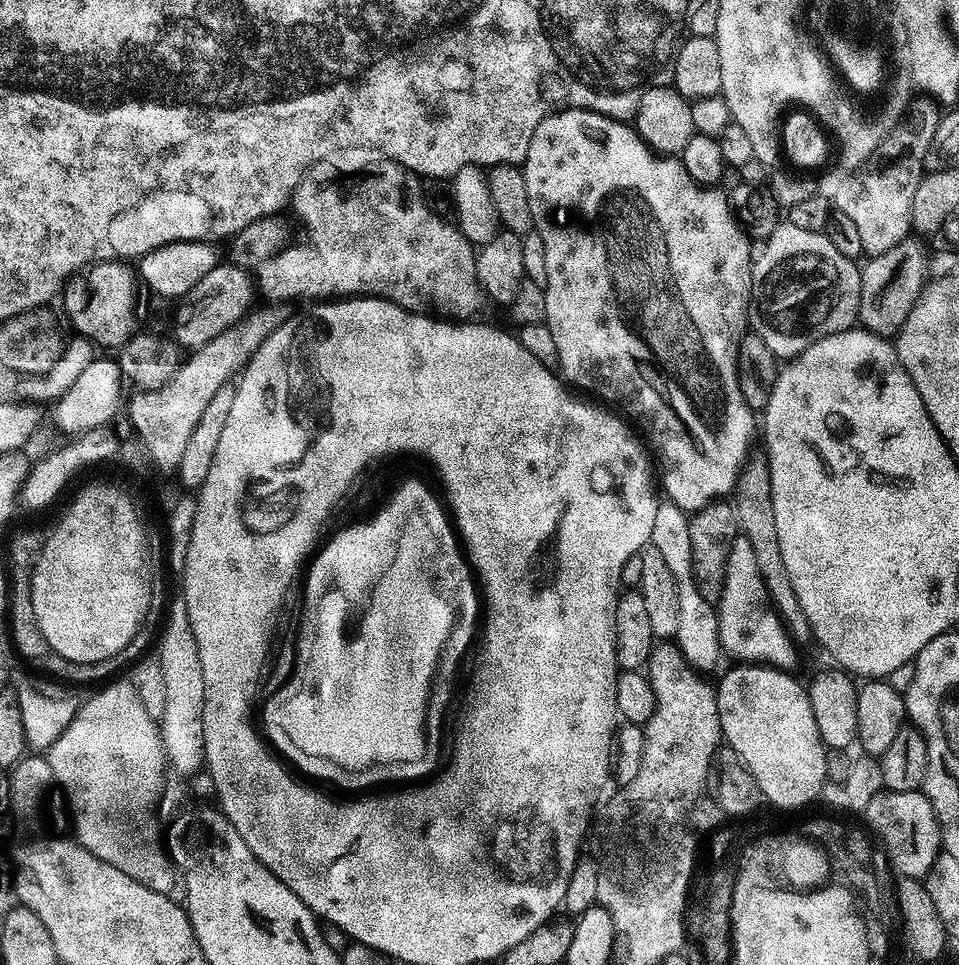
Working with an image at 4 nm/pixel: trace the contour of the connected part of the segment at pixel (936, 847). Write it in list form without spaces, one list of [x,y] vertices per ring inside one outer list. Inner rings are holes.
[[[881,790],[874,798],[870,798],[870,806],[866,809],[868,824],[880,835],[880,840],[884,843],[884,848],[888,851],[888,860],[901,872],[904,878],[922,878],[934,866],[936,857],[942,851],[942,841],[940,838],[940,823],[936,820],[936,815],[932,809],[932,803],[923,791],[918,792],[889,792]]]

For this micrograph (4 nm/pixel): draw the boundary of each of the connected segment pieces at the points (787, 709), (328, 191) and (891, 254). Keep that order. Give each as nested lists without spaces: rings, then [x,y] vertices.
[[[740,662],[735,665],[724,677],[721,678],[720,684],[716,688],[716,705],[718,706],[718,714],[720,715],[720,734],[723,743],[729,748],[736,751],[741,764],[748,769],[748,772],[754,778],[754,782],[760,787],[760,795],[765,801],[768,800],[776,808],[800,808],[803,804],[808,804],[812,799],[821,795],[822,789],[828,780],[826,774],[826,758],[829,749],[825,748],[822,738],[818,734],[818,725],[814,723],[814,710],[810,710],[810,698],[808,697],[808,689],[803,683],[792,677],[793,673],[788,670],[781,670],[771,666],[765,666],[760,662]]]
[[[377,159],[377,164],[368,164],[365,168],[357,170],[353,176],[348,176],[345,180],[331,180],[332,172],[328,168],[313,166],[308,169],[307,176],[300,180],[299,186],[292,193],[290,201],[290,212],[300,219],[300,224],[304,227],[304,232],[308,235],[308,244],[312,248],[307,248],[304,244],[292,244],[281,247],[277,256],[269,258],[265,264],[261,264],[258,269],[258,292],[265,296],[268,302],[289,302],[288,300],[308,300],[307,302],[324,302],[329,298],[379,298],[384,302],[391,302],[400,308],[405,308],[408,312],[418,312],[421,314],[431,314],[436,318],[447,318],[452,322],[468,322],[483,304],[486,304],[486,297],[481,289],[476,277],[476,252],[473,245],[469,244],[455,223],[444,221],[445,217],[441,213],[433,210],[424,201],[424,196],[420,193],[421,177],[411,172],[409,168],[404,168],[398,162]]]
[[[915,238],[898,242],[894,250],[878,254],[860,268],[860,315],[859,323],[876,336],[895,337],[915,307],[924,285],[930,280],[930,252]]]

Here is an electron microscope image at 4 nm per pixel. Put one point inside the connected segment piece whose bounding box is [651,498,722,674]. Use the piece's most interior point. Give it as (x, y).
(697, 637)

